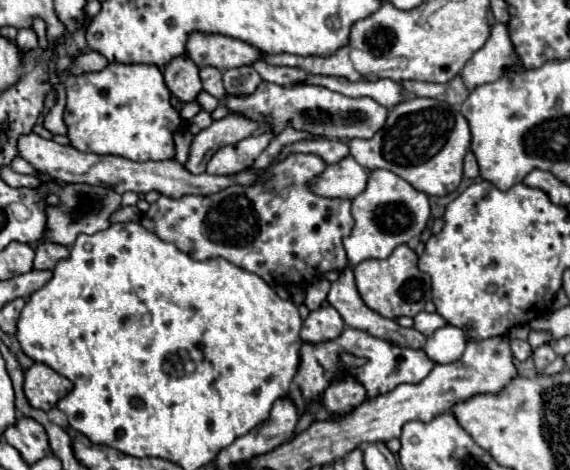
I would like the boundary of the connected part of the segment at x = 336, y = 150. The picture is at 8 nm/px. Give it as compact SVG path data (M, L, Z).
M300 140L294 144L288 144L280 150L278 160L284 160L286 156L296 154L296 152L308 152L320 156L326 164L334 164L336 160L342 160L348 156L348 146L342 140Z

